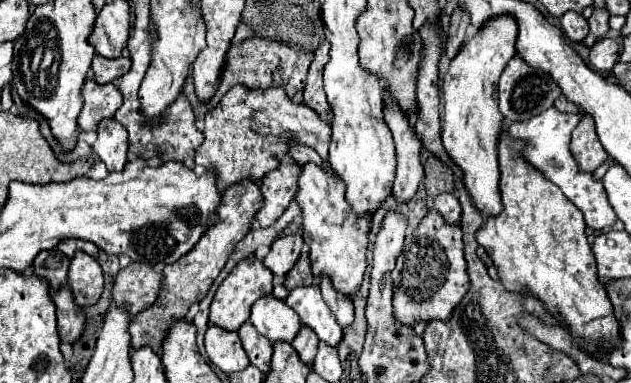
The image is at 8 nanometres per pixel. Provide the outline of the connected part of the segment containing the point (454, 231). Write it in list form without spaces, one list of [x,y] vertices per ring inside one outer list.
[[[428,212],[406,240],[396,268],[392,270],[392,280],[394,316],[398,322],[406,326],[414,326],[420,320],[426,324],[434,320],[448,322],[470,286],[460,226],[448,226],[438,212]]]

